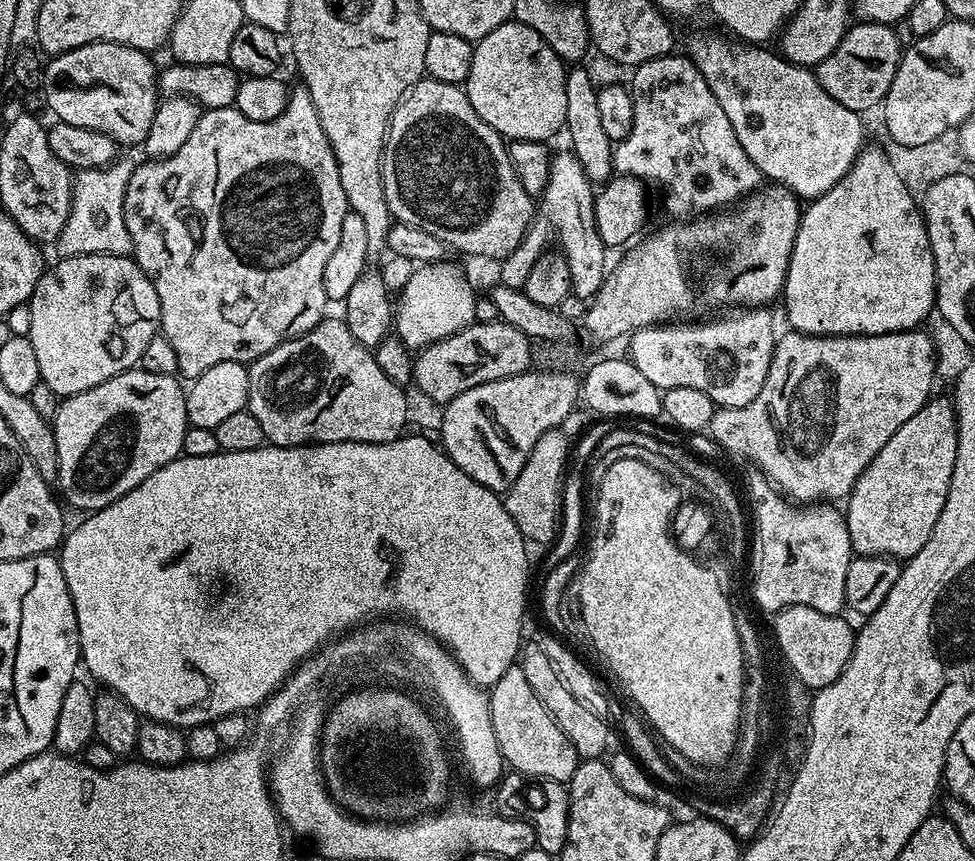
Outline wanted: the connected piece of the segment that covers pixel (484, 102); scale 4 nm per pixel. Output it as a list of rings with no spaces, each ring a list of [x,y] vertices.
[[[509,22],[498,26],[498,30],[490,30],[490,34],[486,34],[486,38],[475,41],[472,49],[472,66],[470,74],[466,81],[466,91],[470,106],[474,106],[474,110],[478,114],[478,118],[482,118],[482,122],[486,122],[486,126],[490,126],[499,136],[504,137],[505,141],[513,140],[539,140],[541,142],[551,141],[551,136],[556,136],[566,125],[566,64],[560,59],[558,54],[554,54],[551,46],[541,38],[534,29],[519,22]]]

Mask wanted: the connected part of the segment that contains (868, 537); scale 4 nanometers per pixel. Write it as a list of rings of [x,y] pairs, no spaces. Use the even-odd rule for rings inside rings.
[[[937,395],[890,437],[862,470],[846,498],[846,517],[856,556],[890,556],[906,562],[934,534],[934,522],[946,506],[954,458],[958,454],[956,410],[951,399]]]

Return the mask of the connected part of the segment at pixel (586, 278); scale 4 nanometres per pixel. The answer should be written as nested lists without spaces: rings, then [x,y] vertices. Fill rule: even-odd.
[[[571,151],[555,153],[552,156],[546,190],[538,200],[538,211],[548,216],[548,224],[557,233],[568,232],[566,255],[574,266],[572,274],[572,295],[595,298],[604,285],[604,277],[610,268],[609,253],[596,229],[596,202],[594,184],[582,170],[582,162]]]

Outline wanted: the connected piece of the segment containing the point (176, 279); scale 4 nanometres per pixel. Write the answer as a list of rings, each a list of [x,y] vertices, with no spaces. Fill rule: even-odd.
[[[293,87],[286,110],[282,110],[282,114],[270,122],[254,122],[234,106],[201,111],[198,126],[194,126],[194,131],[191,132],[190,138],[186,138],[182,150],[178,150],[172,156],[148,158],[143,162],[145,164],[131,169],[130,182],[124,186],[126,198],[122,214],[126,218],[126,228],[130,230],[132,239],[131,255],[152,280],[154,290],[158,290],[160,332],[170,342],[170,346],[174,346],[181,377],[195,378],[206,374],[206,370],[210,370],[210,366],[218,366],[218,362],[249,365],[262,354],[274,350],[274,346],[278,346],[289,337],[300,336],[303,332],[310,331],[325,319],[324,307],[329,307],[330,304],[324,285],[326,262],[330,262],[330,256],[338,247],[338,240],[342,238],[342,220],[346,218],[350,209],[346,190],[342,188],[342,178],[338,172],[334,150],[322,130],[314,98],[310,98],[307,88]]]

